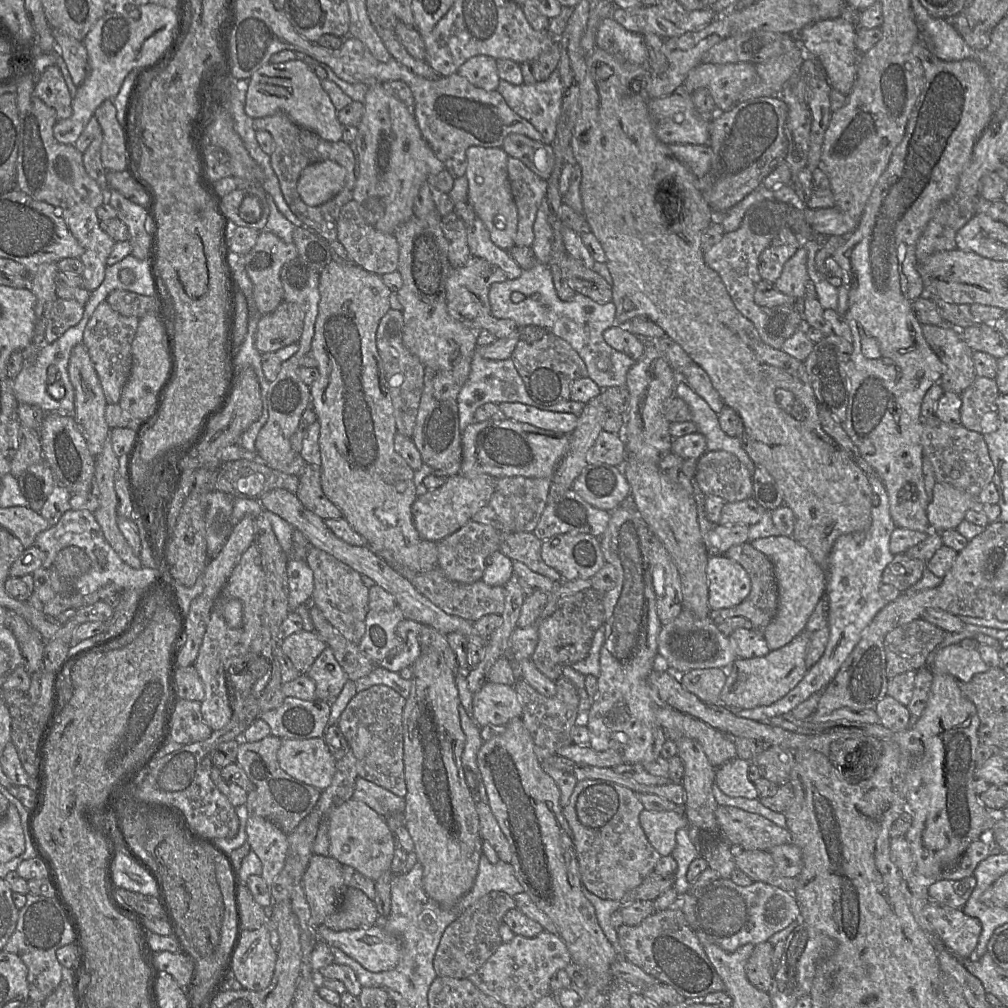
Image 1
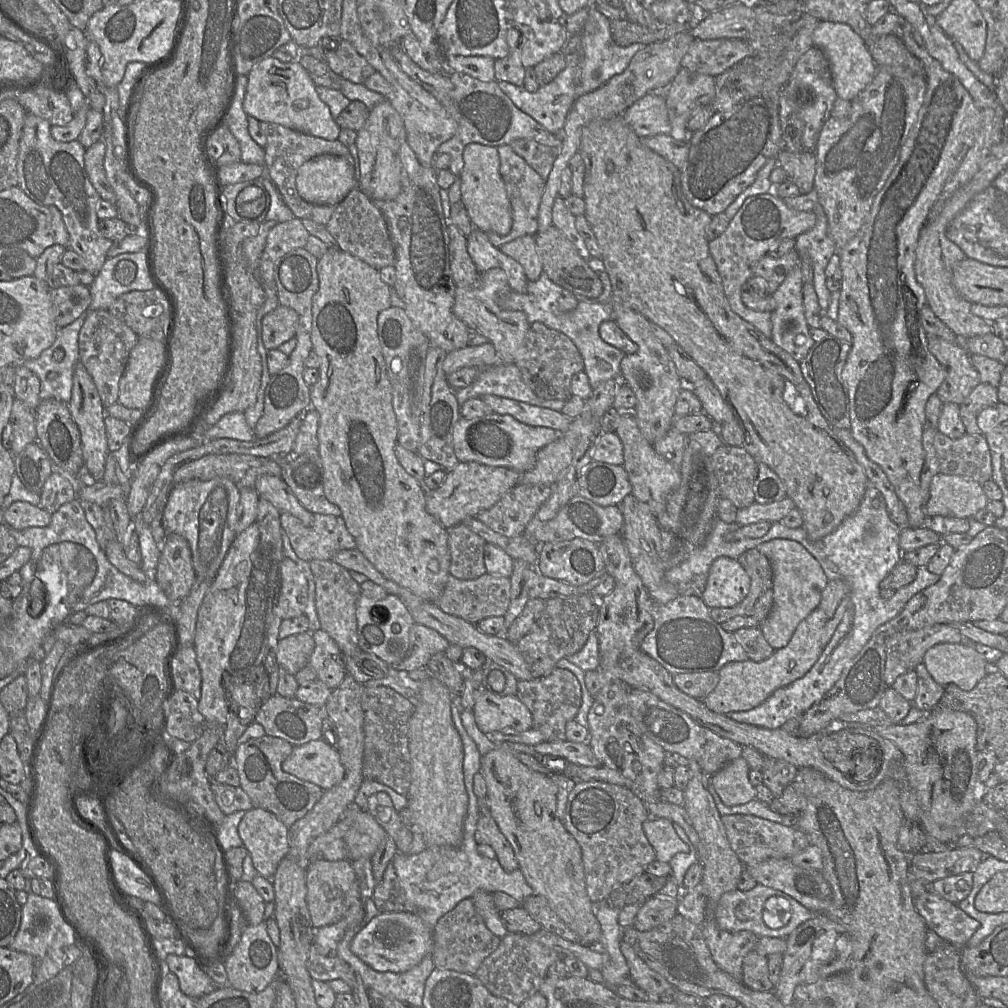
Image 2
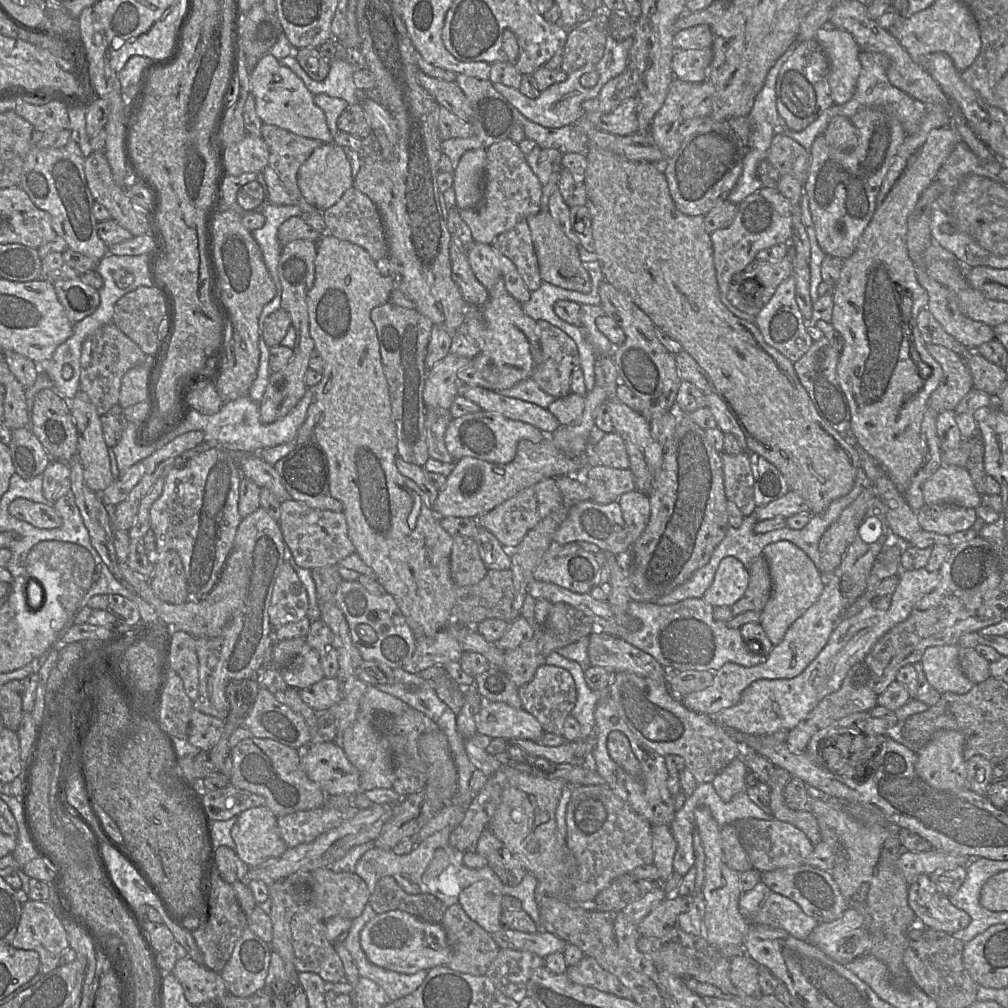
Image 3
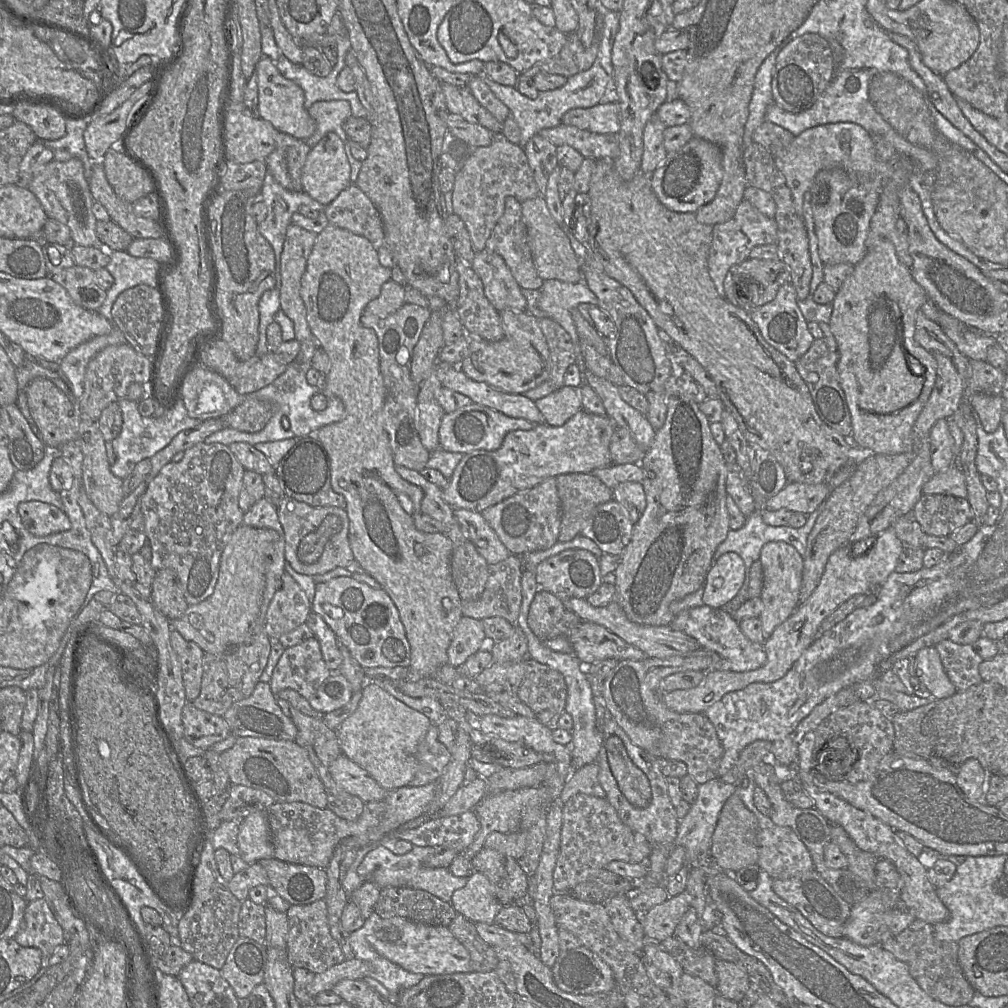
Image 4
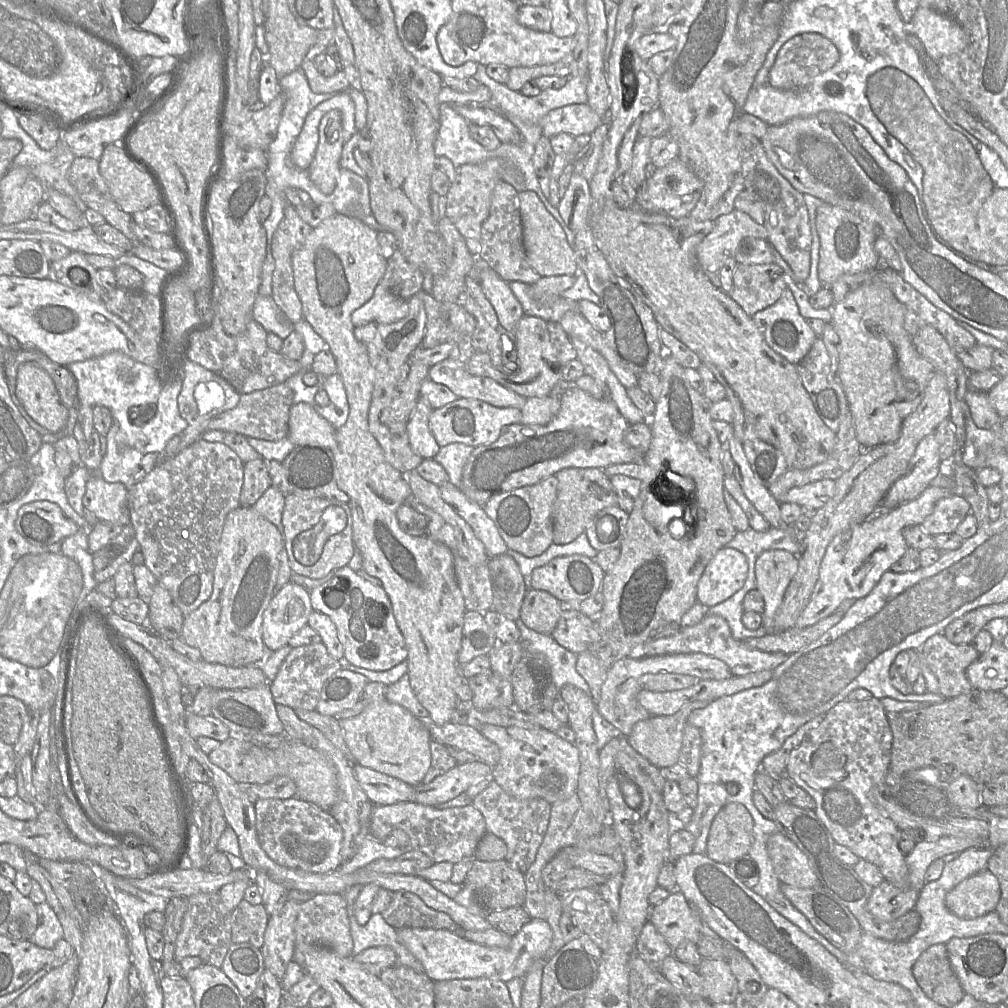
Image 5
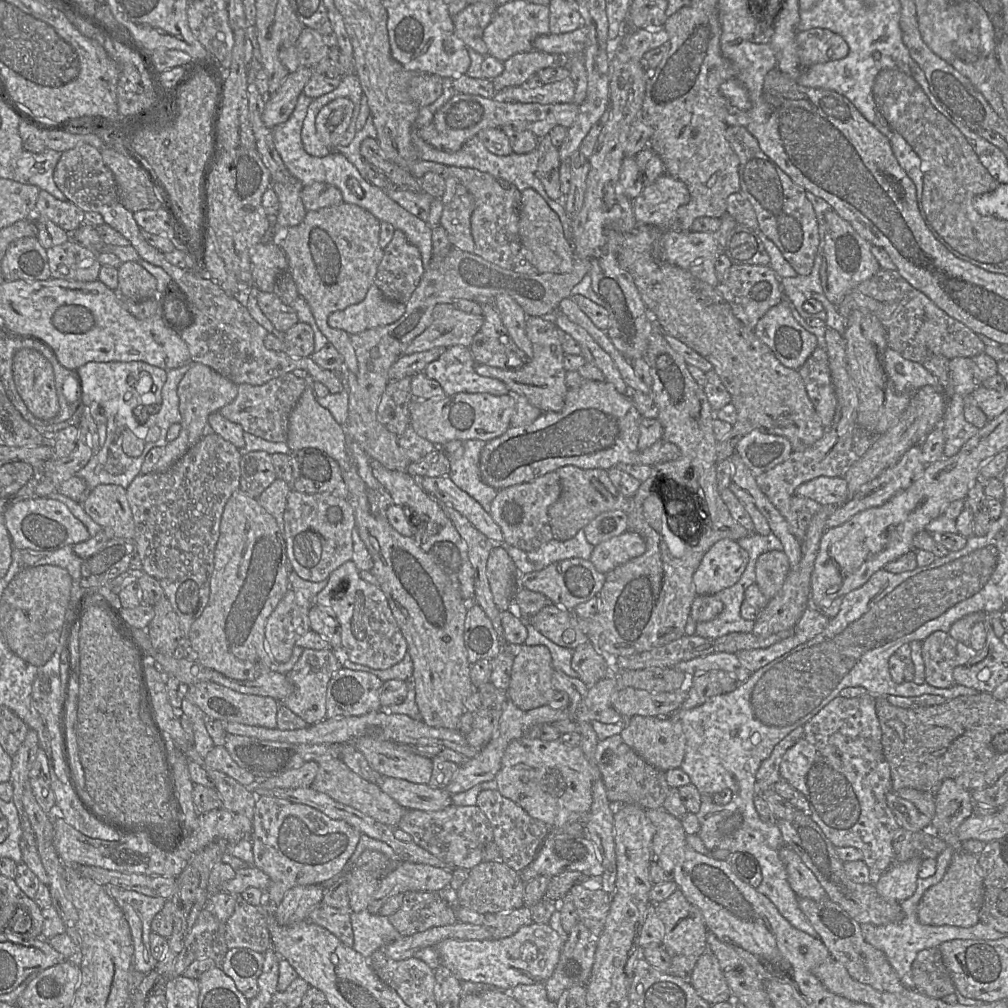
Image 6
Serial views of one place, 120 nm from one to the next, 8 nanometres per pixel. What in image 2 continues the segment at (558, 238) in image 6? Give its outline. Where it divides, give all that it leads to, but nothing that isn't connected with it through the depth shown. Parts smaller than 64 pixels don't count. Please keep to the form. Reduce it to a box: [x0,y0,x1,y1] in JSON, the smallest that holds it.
[534,225,602,299]

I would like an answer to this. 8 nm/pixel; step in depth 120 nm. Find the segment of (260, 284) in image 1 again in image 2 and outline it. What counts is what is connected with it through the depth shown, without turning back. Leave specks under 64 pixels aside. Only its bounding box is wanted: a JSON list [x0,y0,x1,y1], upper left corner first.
[259,218,310,287]

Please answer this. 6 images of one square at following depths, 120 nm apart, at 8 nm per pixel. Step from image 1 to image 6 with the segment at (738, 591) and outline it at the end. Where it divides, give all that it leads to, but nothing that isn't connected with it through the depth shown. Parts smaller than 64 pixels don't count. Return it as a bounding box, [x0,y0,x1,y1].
[693,540,748,595]

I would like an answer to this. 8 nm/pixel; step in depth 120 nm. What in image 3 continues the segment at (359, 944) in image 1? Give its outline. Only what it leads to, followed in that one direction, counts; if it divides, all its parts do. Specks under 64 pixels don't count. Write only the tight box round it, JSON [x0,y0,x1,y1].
[360,910,451,974]

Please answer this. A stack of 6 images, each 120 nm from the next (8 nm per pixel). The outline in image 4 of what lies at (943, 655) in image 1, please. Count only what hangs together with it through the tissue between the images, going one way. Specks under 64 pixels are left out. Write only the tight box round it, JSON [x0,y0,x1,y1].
[915,647,957,699]

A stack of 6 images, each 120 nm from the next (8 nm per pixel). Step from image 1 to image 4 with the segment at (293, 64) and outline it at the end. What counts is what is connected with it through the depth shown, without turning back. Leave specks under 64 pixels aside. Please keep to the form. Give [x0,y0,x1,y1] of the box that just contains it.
[256,56,316,140]

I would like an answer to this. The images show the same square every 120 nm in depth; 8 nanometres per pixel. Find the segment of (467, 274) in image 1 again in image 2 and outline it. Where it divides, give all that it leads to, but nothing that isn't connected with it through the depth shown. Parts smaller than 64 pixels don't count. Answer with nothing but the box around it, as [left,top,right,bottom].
[454,268,531,364]

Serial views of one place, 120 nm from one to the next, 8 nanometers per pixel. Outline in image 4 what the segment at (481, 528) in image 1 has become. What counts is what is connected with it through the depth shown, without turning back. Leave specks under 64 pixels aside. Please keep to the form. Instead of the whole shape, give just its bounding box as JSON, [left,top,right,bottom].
[451,540,488,601]

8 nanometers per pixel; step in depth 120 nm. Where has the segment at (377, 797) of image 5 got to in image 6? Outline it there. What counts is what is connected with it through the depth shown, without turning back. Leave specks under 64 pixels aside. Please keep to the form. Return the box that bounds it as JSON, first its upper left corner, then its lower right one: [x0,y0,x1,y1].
[378,777,453,812]

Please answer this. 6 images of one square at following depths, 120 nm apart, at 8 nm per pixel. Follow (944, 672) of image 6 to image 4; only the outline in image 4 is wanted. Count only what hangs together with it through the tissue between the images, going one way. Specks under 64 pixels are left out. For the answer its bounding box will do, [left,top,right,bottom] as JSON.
[935,638,983,692]

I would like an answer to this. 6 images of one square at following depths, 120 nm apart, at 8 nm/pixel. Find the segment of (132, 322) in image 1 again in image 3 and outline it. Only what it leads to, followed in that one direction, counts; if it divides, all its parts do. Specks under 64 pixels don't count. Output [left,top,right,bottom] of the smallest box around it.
[79,323,149,414]

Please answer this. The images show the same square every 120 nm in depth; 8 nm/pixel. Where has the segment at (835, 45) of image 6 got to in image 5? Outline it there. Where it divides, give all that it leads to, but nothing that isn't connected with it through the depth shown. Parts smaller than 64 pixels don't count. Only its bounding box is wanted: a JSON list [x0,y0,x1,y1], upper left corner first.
[768,32,839,91]

